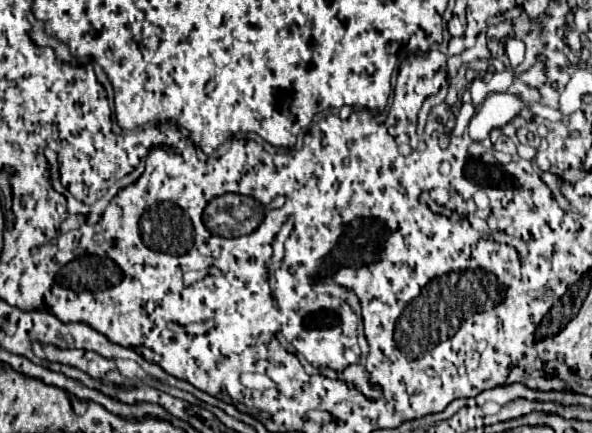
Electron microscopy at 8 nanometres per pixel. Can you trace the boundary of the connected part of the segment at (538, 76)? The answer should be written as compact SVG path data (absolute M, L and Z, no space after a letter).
M539 55L537 63L533 69L518 75L518 79L525 81L531 87L541 87L547 81L547 73L545 73L545 57Z

